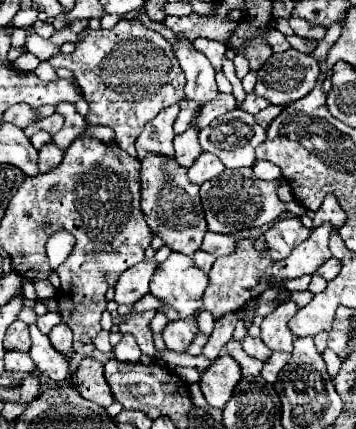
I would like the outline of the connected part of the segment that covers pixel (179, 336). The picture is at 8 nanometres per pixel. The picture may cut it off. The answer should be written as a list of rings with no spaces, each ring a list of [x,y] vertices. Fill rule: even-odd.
[[[176,320],[164,328],[162,336],[164,336],[168,350],[186,352],[186,348],[190,346],[190,342],[194,340],[194,336],[198,332],[200,332],[200,328],[198,328],[196,320]]]

